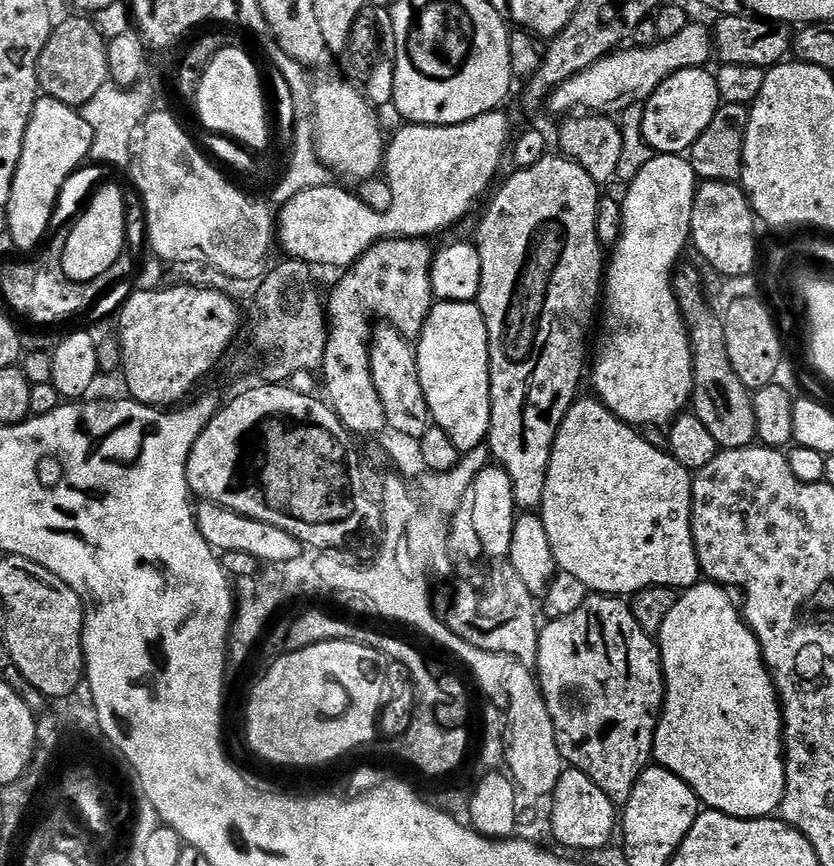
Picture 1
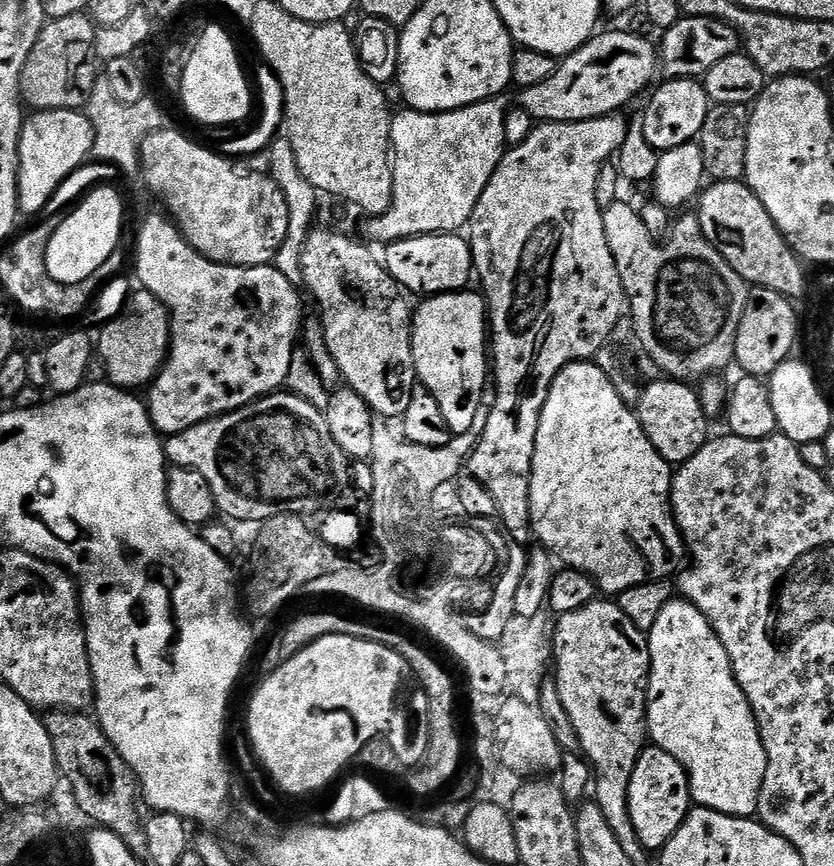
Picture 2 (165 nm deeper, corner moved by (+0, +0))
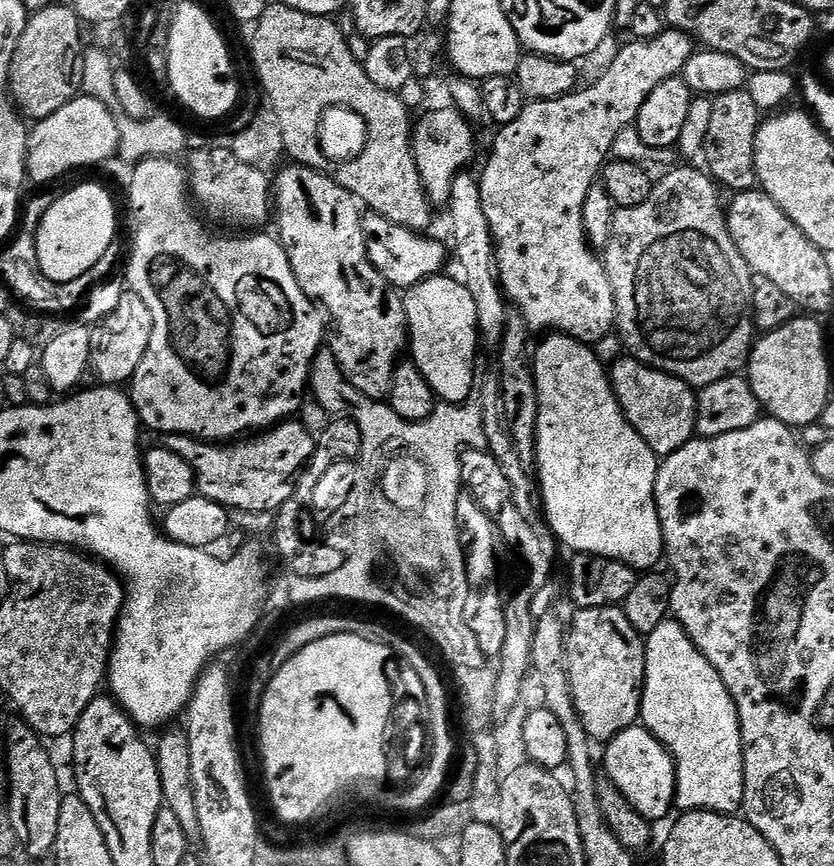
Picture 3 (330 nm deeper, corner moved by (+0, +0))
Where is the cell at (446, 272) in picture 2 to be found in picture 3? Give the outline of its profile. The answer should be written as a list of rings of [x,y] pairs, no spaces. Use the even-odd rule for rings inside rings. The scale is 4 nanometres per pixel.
[[[368,212],[363,217],[366,250],[370,262],[386,278],[386,282],[397,290],[407,290],[418,282],[428,280],[431,276],[441,275],[445,271],[444,259],[449,258],[449,249],[443,248],[436,240],[431,240],[428,234],[412,232],[409,228],[398,226],[376,212]]]

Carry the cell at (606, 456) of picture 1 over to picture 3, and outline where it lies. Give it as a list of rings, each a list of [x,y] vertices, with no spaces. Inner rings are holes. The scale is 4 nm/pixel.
[[[548,334],[541,340],[544,341],[540,349],[534,352],[538,390],[534,476],[538,481],[539,499],[544,499],[543,519],[551,535],[563,547],[565,544],[569,553],[610,558],[637,570],[655,569],[659,565],[656,563],[659,560],[661,563],[666,556],[656,509],[658,457],[624,416],[609,373],[595,351],[569,336]]]

